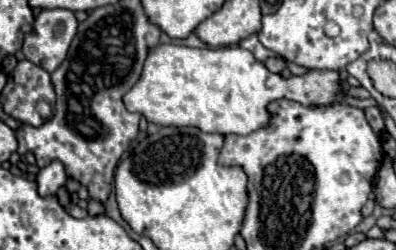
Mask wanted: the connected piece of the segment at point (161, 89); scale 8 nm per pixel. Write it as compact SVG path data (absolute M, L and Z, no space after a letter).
M164 43L148 49L148 57L144 61L144 69L140 75L140 81L124 93L124 105L128 111L142 113L150 123L162 125L162 127L198 127L206 133L236 133L236 135L248 135L264 125L268 125L270 113L266 111L266 105L274 99L292 99L302 105L314 107L314 105L328 105L334 101L340 101L336 97L340 89L338 73L336 71L310 71L302 77L290 77L284 79L276 73L270 73L264 63L258 63L254 55L242 47L218 47L218 49L194 49L186 45L174 45Z

